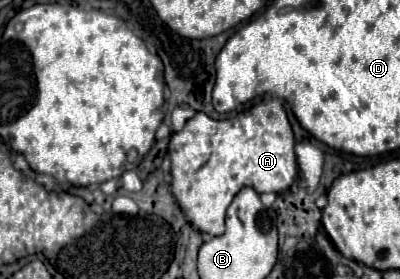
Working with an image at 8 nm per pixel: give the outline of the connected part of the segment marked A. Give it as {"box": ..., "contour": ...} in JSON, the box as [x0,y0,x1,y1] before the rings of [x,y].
{"box":[169,98,297,236],"contour":[[[265,98],[263,102],[251,106],[249,110],[237,114],[229,120],[213,120],[203,112],[197,112],[181,132],[175,132],[169,142],[169,158],[173,160],[173,180],[171,190],[175,188],[175,200],[185,212],[187,220],[201,232],[211,236],[221,236],[225,232],[225,212],[237,192],[245,186],[253,188],[259,194],[273,192],[283,194],[297,180],[297,158],[295,158],[295,138],[287,112],[277,98]]]}

